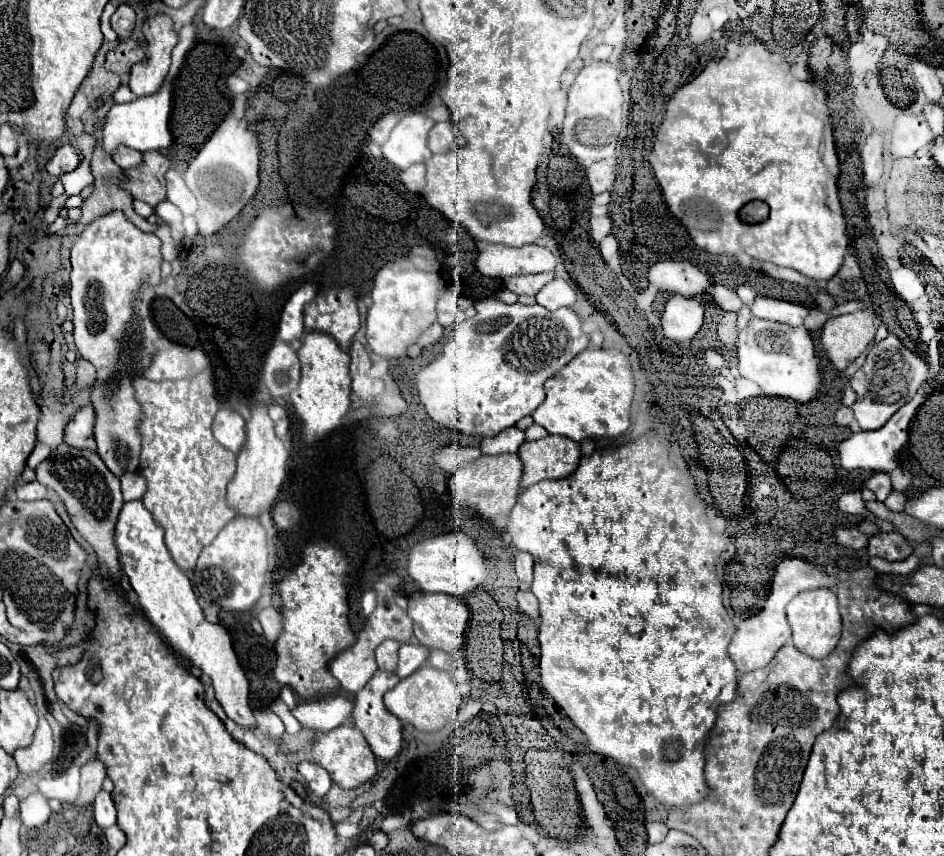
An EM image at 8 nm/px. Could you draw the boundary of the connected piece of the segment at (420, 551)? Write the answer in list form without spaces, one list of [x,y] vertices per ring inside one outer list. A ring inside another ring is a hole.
[[[463,532],[441,534],[415,544],[409,552],[407,572],[421,592],[443,592],[459,598],[475,590],[485,580],[483,556],[477,550],[475,542]]]

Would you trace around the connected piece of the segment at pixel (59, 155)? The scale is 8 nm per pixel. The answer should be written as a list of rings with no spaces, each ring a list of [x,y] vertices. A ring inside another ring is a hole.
[[[71,144],[57,148],[55,156],[47,162],[47,172],[53,176],[61,176],[65,172],[73,172],[79,166],[79,154]]]

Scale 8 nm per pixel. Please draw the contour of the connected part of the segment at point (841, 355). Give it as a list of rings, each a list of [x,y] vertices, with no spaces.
[[[853,312],[829,318],[823,324],[819,340],[829,362],[837,368],[837,372],[843,372],[849,364],[855,362],[857,356],[863,354],[873,336],[873,316],[869,312]]]

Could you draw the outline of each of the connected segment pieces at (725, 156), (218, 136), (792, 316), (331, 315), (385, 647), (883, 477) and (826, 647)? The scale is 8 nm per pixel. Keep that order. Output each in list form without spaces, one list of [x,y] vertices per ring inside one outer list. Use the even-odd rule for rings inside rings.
[[[753,42],[749,44],[741,56],[737,56],[735,60],[711,60],[705,70],[695,76],[691,82],[679,86],[667,102],[667,110],[665,110],[665,120],[659,126],[659,132],[655,136],[653,142],[653,152],[651,156],[647,156],[647,160],[653,164],[655,180],[661,188],[665,206],[669,210],[671,216],[675,216],[679,220],[679,224],[683,224],[683,228],[687,230],[689,238],[693,240],[693,244],[709,254],[729,254],[729,256],[739,256],[739,254],[747,254],[751,258],[757,260],[767,260],[773,262],[777,266],[787,266],[797,270],[799,274],[813,278],[815,282],[827,282],[829,278],[833,278],[833,274],[837,274],[837,270],[843,264],[843,256],[847,250],[847,236],[845,236],[845,220],[843,220],[843,212],[841,212],[841,202],[837,196],[837,176],[839,176],[839,160],[835,154],[835,142],[833,136],[827,136],[827,106],[823,102],[817,100],[815,92],[809,88],[807,82],[799,82],[797,78],[793,78],[793,74],[783,68],[781,64],[777,64],[771,58],[771,52],[761,44],[761,42]],[[751,200],[761,200],[765,202],[771,212],[769,218],[761,224],[745,224],[737,216],[739,208],[743,208],[745,204]]]
[[[227,116],[187,168],[187,186],[199,202],[199,210],[195,214],[199,234],[215,234],[221,230],[241,212],[259,186],[257,136],[239,124],[241,122],[237,118]]]
[[[759,296],[753,302],[751,310],[757,318],[783,322],[783,324],[789,324],[789,326],[801,326],[803,320],[809,314],[809,310],[805,306],[791,304],[791,302],[785,302],[785,300],[775,300],[775,298],[763,298],[763,296]]]
[[[323,288],[313,302],[305,306],[305,330],[325,332],[347,350],[355,332],[359,330],[359,312],[355,304],[355,290]]]
[[[385,640],[377,646],[375,656],[377,656],[377,666],[381,670],[389,670],[393,672],[397,666],[397,650],[399,650],[399,642],[397,640]]]
[[[875,472],[869,480],[867,480],[867,484],[863,484],[867,490],[871,490],[871,492],[875,492],[877,494],[877,500],[885,500],[887,498],[887,494],[891,492],[891,480],[889,480],[889,474],[885,474],[885,472]]]
[[[827,588],[805,590],[797,594],[787,606],[787,618],[793,630],[793,644],[799,652],[811,658],[827,658],[829,652],[837,646],[841,636],[841,616],[837,610],[837,596]]]

